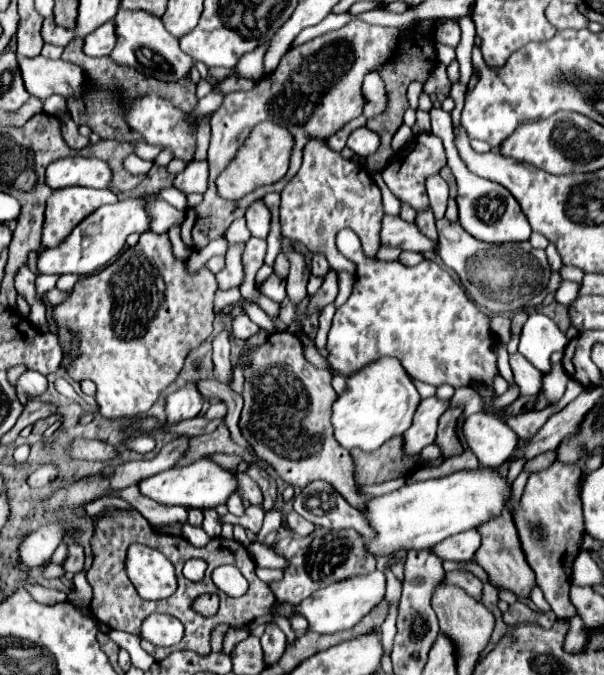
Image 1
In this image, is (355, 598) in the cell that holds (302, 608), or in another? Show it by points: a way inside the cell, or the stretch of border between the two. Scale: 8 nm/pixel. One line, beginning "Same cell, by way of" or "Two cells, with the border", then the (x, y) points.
Same cell, by way of (329, 603)

